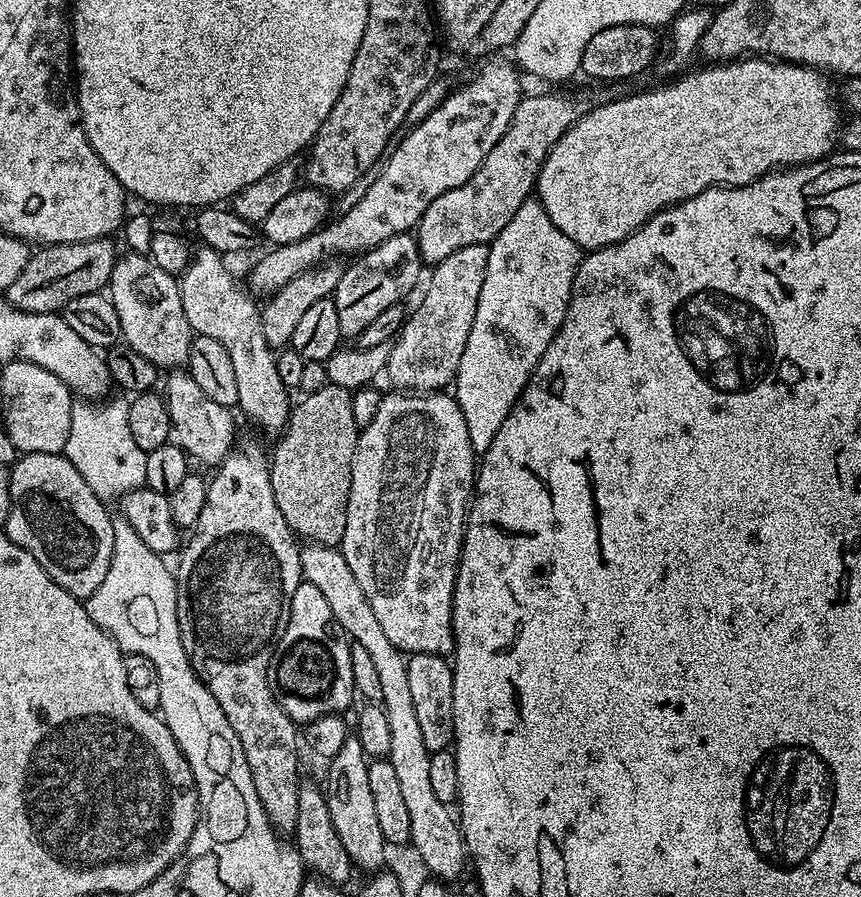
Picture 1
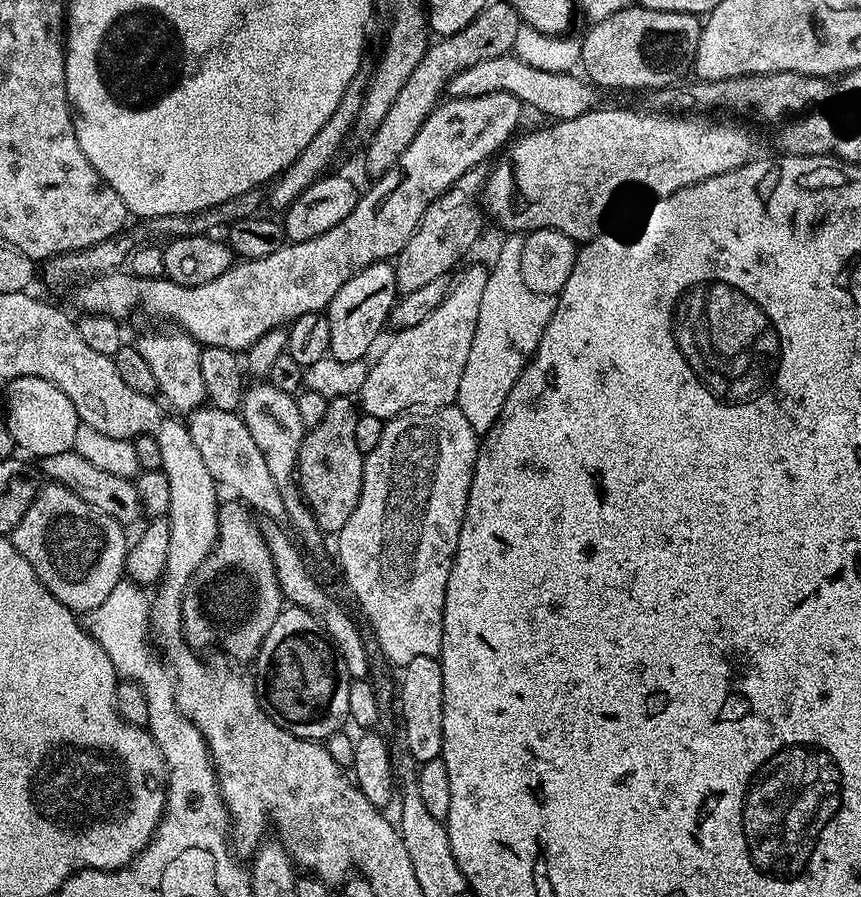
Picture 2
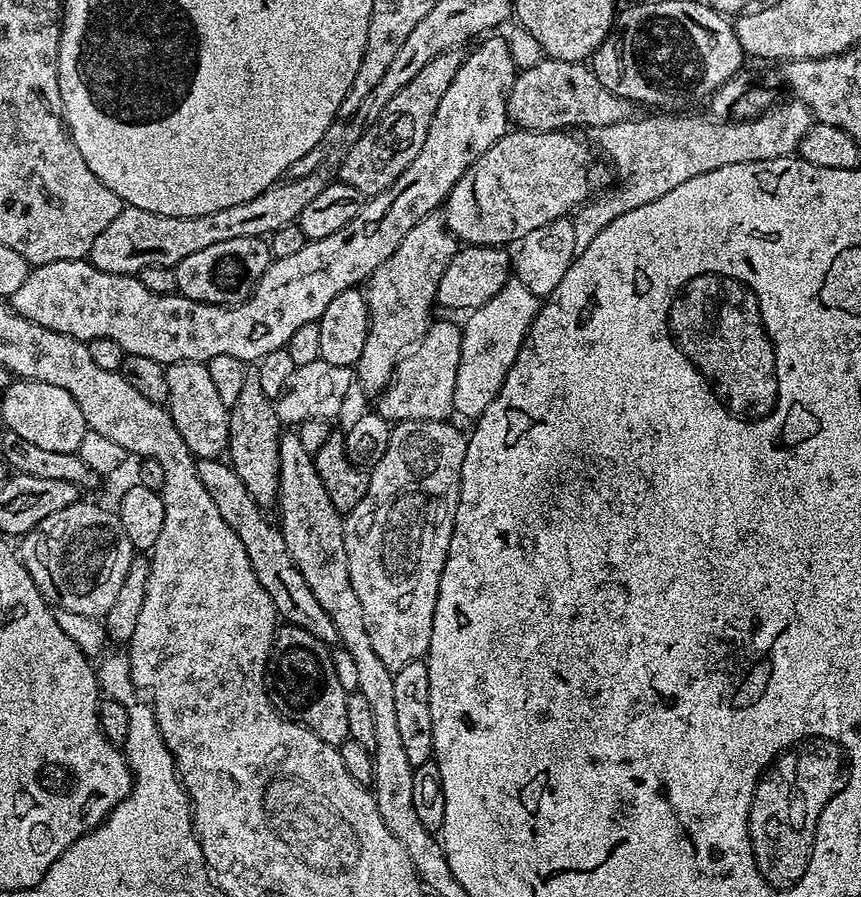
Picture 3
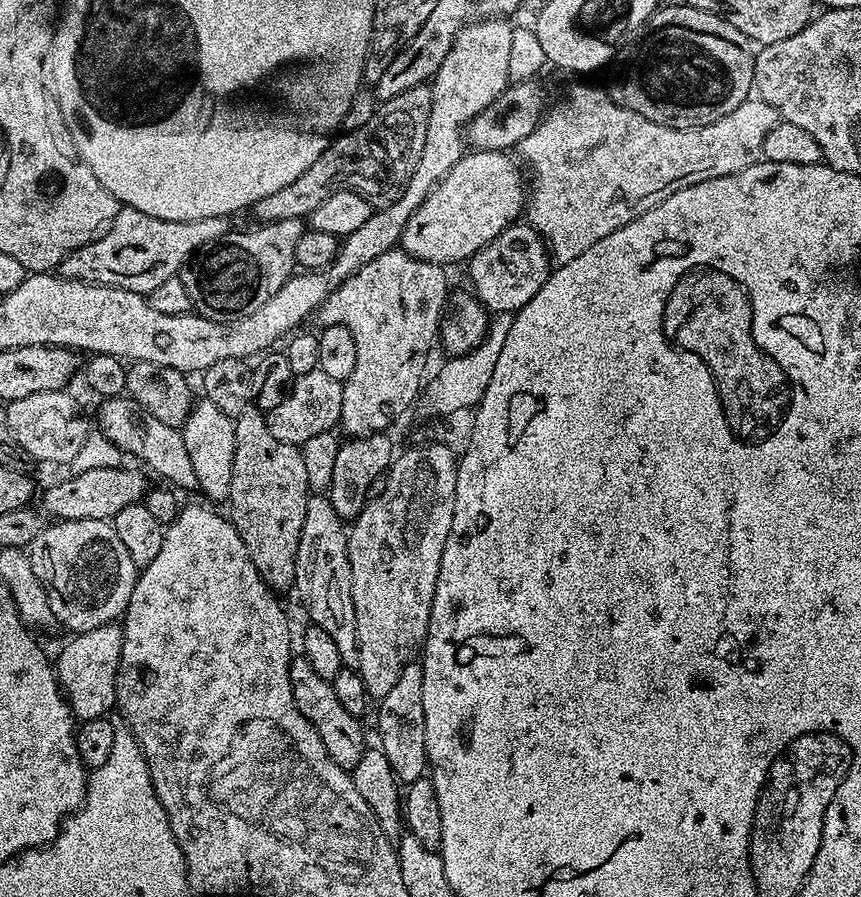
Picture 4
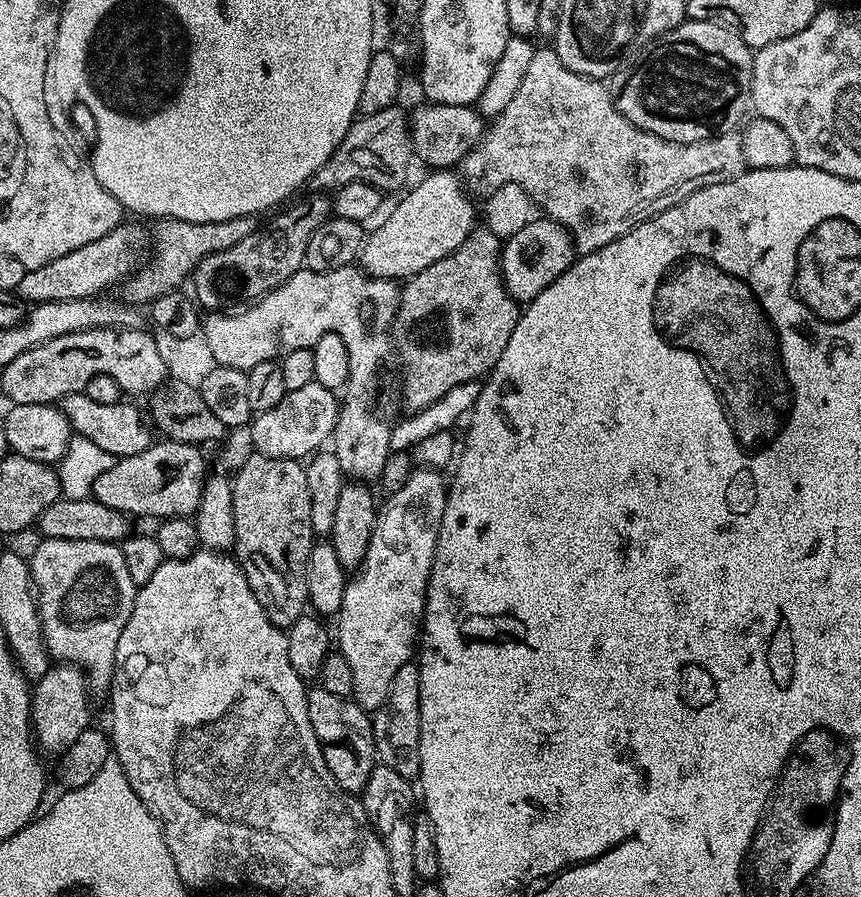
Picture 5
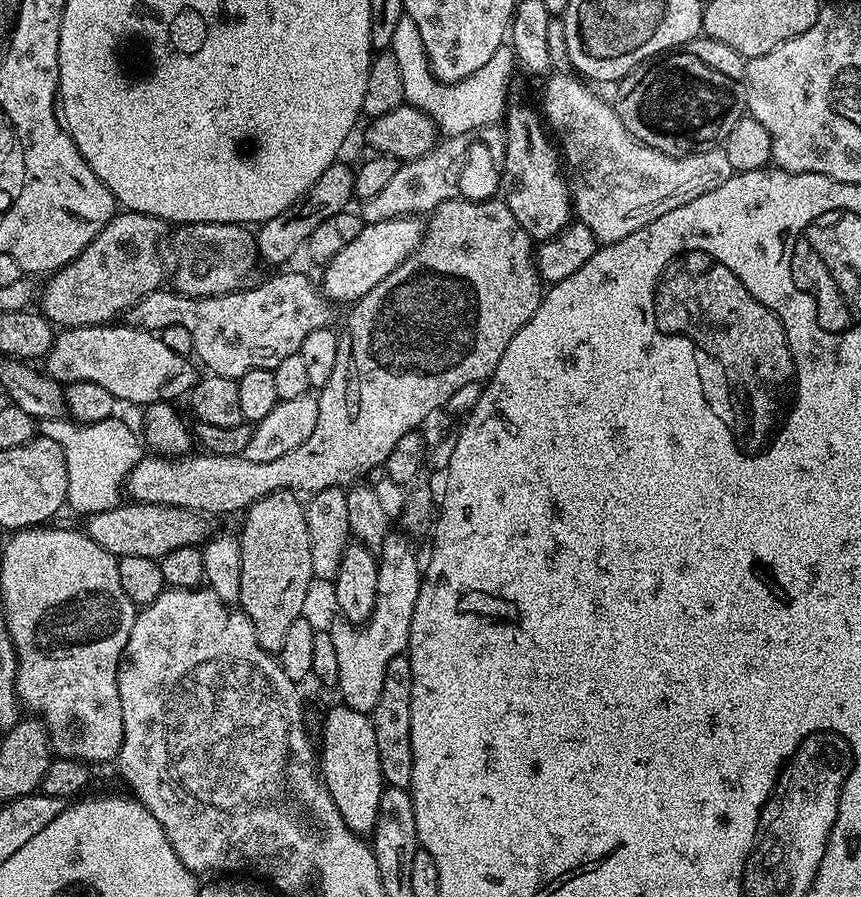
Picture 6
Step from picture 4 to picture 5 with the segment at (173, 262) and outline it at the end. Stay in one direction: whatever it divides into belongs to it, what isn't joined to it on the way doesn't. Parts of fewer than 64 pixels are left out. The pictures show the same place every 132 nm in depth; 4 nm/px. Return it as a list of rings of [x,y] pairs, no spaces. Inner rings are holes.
[[[121,222],[114,230],[110,230],[110,234],[102,234],[102,238],[96,241],[86,242],[86,246],[78,246],[78,250],[70,250],[70,254],[62,254],[62,258],[46,262],[46,266],[27,269],[18,295],[29,305],[99,297],[106,288],[115,289],[145,263],[149,240],[147,227],[144,229],[140,224]]]

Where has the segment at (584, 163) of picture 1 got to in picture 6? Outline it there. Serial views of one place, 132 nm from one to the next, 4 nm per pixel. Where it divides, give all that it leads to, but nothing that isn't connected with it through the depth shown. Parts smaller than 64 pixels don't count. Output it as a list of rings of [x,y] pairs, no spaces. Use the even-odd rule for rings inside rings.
[[[399,216],[386,222],[365,224],[364,229],[358,234],[358,238],[354,238],[354,242],[350,242],[350,246],[345,246],[339,254],[334,254],[334,258],[329,260],[323,269],[325,272],[324,284],[322,280],[322,291],[329,301],[348,300],[347,302],[355,302],[366,294],[370,294],[370,290],[374,290],[374,286],[378,286],[378,282],[382,282],[382,278],[386,278],[386,274],[395,270],[424,239],[426,228],[425,225],[420,225],[418,221],[419,219],[416,216]]]

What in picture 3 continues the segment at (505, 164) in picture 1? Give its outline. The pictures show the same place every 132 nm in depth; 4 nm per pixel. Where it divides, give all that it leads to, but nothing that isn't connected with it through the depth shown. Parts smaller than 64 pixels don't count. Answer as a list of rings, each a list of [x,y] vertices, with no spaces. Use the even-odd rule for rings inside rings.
[[[433,214],[425,220],[419,220],[414,230],[410,230],[410,234],[402,238],[402,246],[398,246],[398,250],[394,250],[394,254],[390,254],[390,258],[386,258],[386,262],[382,262],[382,266],[378,266],[378,270],[374,270],[374,274],[368,277],[366,281],[368,337],[362,350],[362,358],[354,365],[354,376],[359,387],[361,384],[366,391],[373,394],[383,392],[401,357],[426,335],[429,325],[434,320],[432,308],[437,307],[438,282],[442,274],[446,274],[446,266],[450,266],[450,258],[454,258],[457,250],[458,241],[445,224],[443,215]]]

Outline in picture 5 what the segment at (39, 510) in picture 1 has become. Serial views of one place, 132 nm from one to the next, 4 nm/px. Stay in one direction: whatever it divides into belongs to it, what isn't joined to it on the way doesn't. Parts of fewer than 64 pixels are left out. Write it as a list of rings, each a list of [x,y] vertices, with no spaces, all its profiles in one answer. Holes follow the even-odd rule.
[[[47,538],[39,542],[30,555],[30,567],[49,657],[77,665],[87,676],[89,689],[111,689],[118,637],[130,618],[138,587],[126,570],[120,544]]]

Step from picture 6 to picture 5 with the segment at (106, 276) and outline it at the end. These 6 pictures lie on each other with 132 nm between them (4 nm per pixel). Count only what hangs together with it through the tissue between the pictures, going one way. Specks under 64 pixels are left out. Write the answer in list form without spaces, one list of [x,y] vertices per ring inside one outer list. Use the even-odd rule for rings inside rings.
[[[239,216],[226,222],[186,222],[164,218],[157,224],[160,225],[156,229],[153,227],[150,232],[151,243],[156,243],[156,249],[153,247],[150,252],[150,262],[138,267],[119,285],[119,299],[129,306],[148,306],[162,294],[177,291],[183,285],[180,283],[183,280],[185,283],[195,272],[202,258],[215,252],[230,250],[230,246],[238,246],[238,242],[250,238],[250,234],[258,231],[258,220],[255,216]]]

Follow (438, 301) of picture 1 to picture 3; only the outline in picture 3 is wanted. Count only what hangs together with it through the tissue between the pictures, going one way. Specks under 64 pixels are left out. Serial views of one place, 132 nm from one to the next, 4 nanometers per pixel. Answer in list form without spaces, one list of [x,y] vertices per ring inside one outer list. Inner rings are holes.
[[[446,320],[435,321],[430,324],[426,335],[404,356],[388,381],[384,391],[377,397],[378,405],[376,411],[387,421],[393,421],[395,418],[404,415],[408,418],[417,418],[420,420],[448,420],[455,411],[453,406],[454,385],[457,378],[458,362],[461,361],[461,327],[452,324]]]

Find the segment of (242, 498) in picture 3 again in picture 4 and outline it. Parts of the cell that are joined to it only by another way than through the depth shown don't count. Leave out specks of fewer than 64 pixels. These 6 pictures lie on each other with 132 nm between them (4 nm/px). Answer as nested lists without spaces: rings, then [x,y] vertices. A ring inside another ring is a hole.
[[[127,395],[113,396],[101,404],[104,405],[96,416],[97,422],[100,423],[97,424],[98,431],[106,438],[110,438],[114,446],[118,446],[120,451],[129,457],[137,456],[145,464],[145,469],[153,468],[158,475],[173,480],[168,482],[177,489],[185,488],[186,491],[194,493],[197,491],[194,466],[190,462],[190,454],[186,454],[186,442],[181,429],[166,426],[166,422],[158,422],[154,414],[142,410],[142,406],[138,406],[138,402],[134,402]]]

